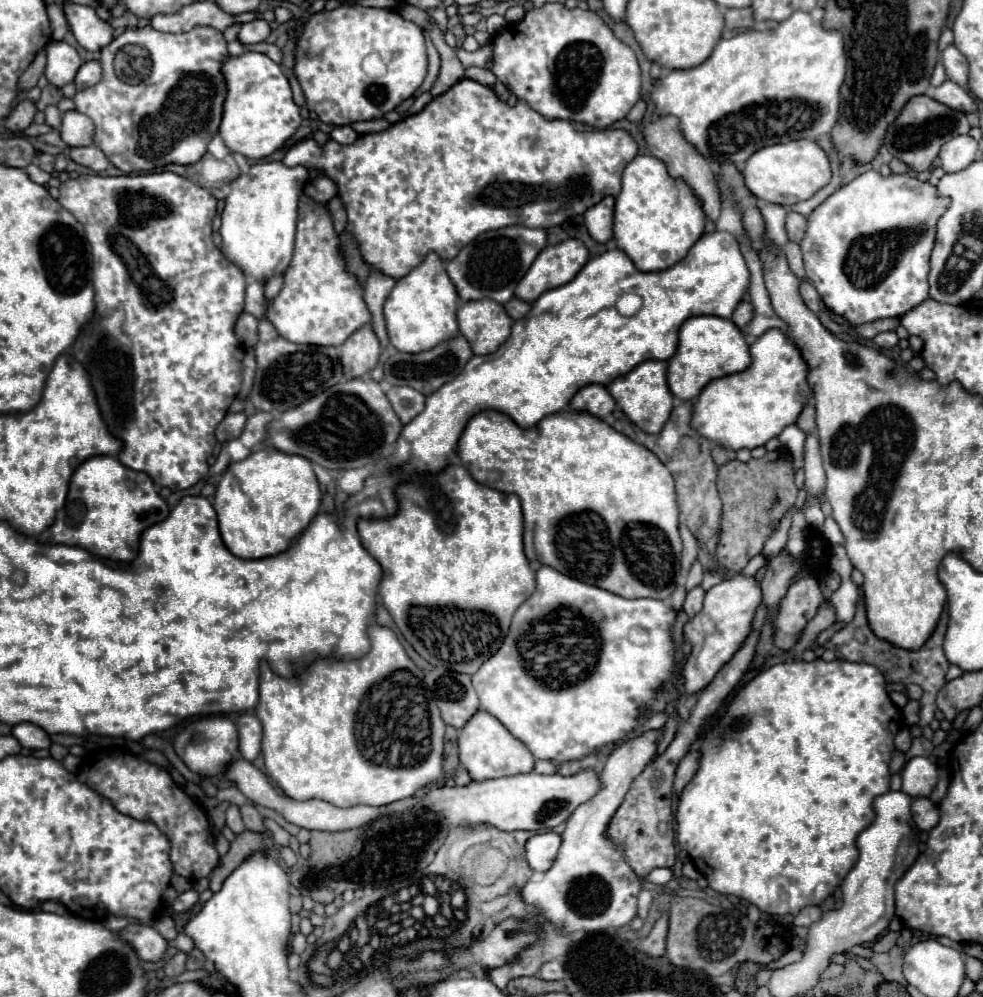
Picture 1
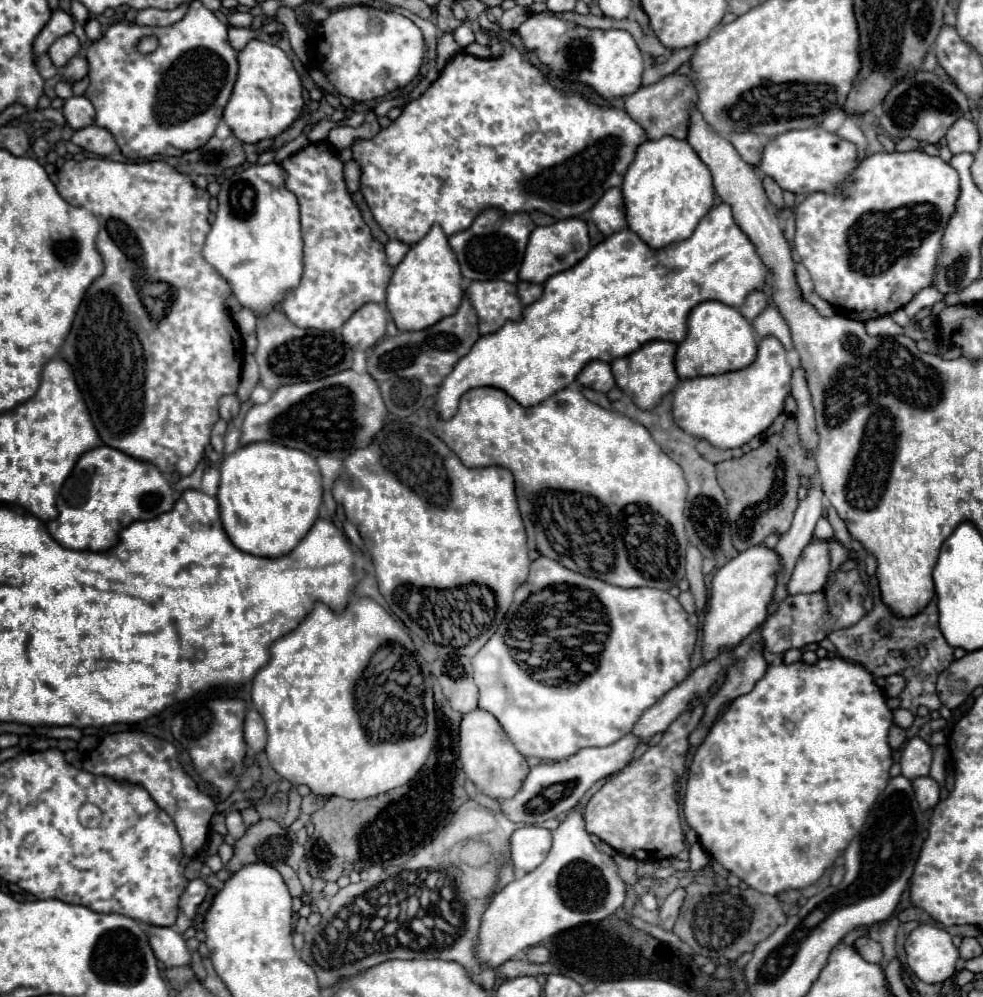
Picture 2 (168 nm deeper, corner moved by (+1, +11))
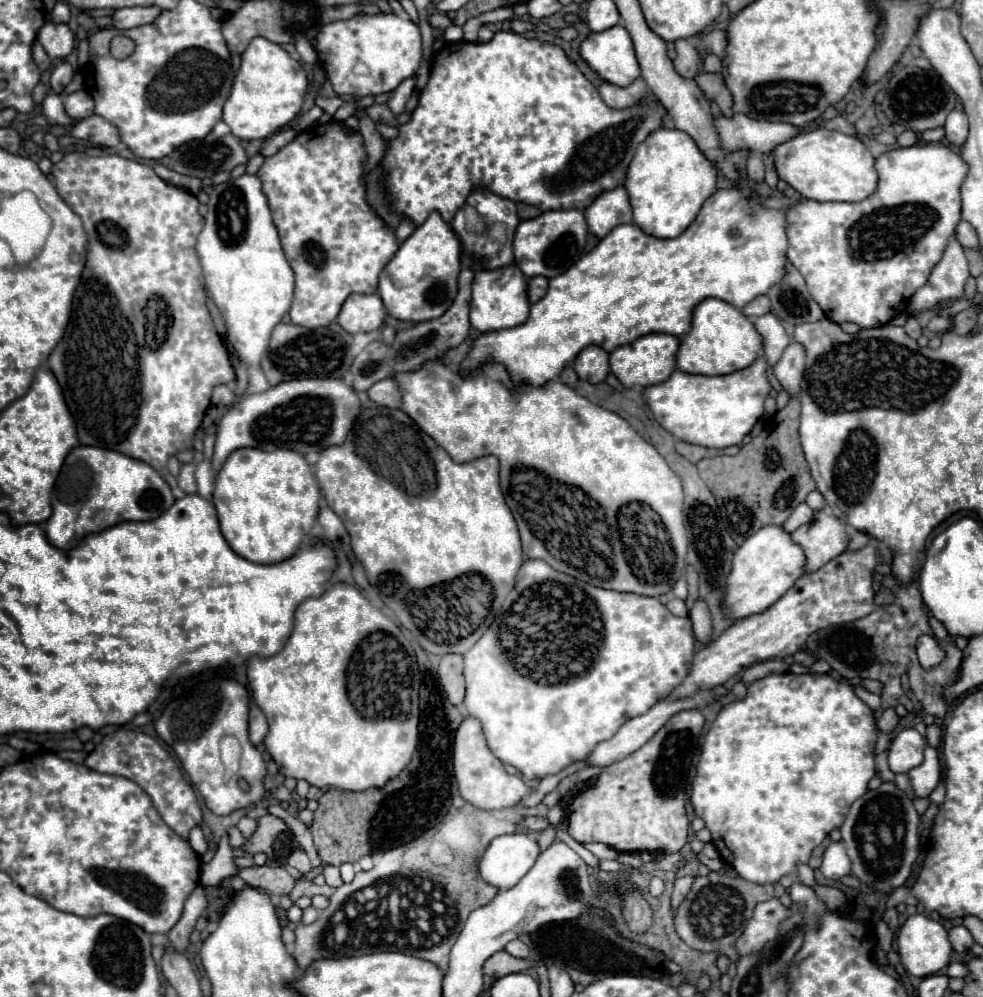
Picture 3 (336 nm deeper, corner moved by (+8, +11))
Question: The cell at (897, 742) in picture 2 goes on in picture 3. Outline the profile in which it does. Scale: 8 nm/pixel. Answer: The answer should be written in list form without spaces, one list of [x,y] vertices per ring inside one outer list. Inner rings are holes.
[[[890,707],[890,709],[884,709],[882,711],[882,715],[878,717],[878,729],[880,731],[884,731],[884,733],[892,733],[894,729],[896,729],[896,725],[898,725],[898,715],[896,715],[896,711]]]

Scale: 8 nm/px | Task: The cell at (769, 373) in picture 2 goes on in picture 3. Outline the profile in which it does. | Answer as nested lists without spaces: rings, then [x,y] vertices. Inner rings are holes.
[[[758,357],[750,367],[720,377],[690,375],[676,369],[664,383],[648,385],[644,397],[654,419],[674,437],[692,445],[724,449],[740,445],[742,437],[748,435],[760,419],[764,399],[772,389],[766,379],[766,367],[766,359]]]

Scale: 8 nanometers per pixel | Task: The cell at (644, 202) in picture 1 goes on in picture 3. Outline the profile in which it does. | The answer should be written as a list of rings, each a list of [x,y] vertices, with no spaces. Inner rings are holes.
[[[662,127],[636,149],[624,187],[630,195],[634,223],[648,235],[672,239],[696,219],[702,203],[716,191],[716,181],[716,165],[696,147],[694,139],[684,131]]]

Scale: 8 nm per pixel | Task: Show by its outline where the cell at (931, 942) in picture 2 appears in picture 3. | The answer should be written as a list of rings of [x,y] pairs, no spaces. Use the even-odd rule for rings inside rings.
[[[916,913],[910,915],[906,919],[906,923],[900,927],[898,937],[898,953],[900,953],[900,963],[904,965],[904,969],[914,975],[914,977],[928,977],[934,975],[938,971],[942,971],[948,963],[950,963],[950,951],[952,945],[948,941],[948,933],[944,929],[944,925],[932,917],[928,917],[926,913]]]

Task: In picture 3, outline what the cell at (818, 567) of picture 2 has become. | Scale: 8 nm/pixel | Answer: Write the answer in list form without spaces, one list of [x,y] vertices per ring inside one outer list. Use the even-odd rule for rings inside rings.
[[[828,509],[814,511],[814,519],[792,533],[792,539],[806,553],[806,571],[816,571],[830,559],[840,555],[850,541],[846,525]]]

